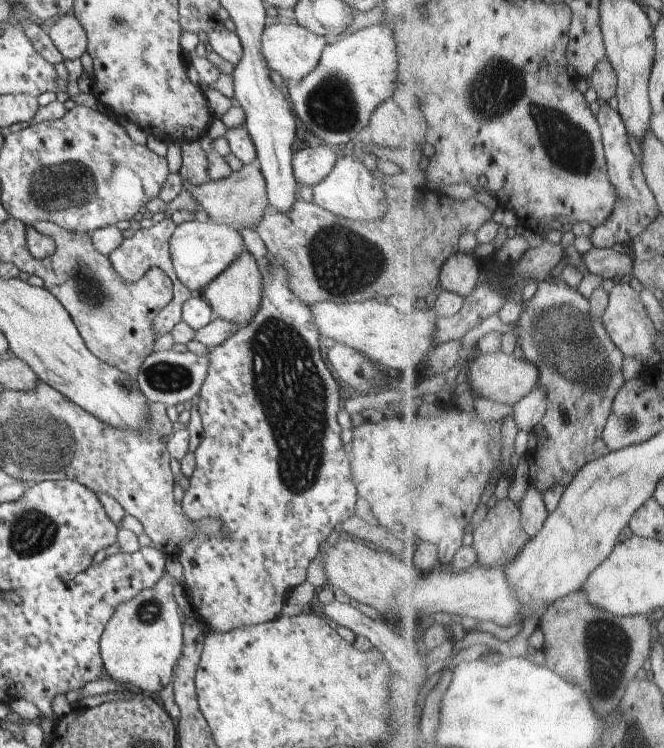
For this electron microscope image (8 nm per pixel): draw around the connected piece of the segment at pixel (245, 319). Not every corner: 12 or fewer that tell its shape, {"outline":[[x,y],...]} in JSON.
{"outline":[[247,250],[201,295],[214,318],[248,324],[261,306],[262,268]]}

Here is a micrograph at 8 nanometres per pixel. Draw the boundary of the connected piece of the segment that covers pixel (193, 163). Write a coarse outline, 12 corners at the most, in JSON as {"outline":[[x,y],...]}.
{"outline":[[200,140],[181,142],[179,175],[192,186],[208,181]]}

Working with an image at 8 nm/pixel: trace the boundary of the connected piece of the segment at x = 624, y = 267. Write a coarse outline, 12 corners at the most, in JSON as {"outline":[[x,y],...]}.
{"outline":[[593,246],[583,262],[605,279],[633,276],[635,260],[614,249]]}

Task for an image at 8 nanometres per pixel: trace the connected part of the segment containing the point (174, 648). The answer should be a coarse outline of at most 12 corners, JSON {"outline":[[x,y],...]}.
{"outline":[[166,571],[120,604],[99,640],[104,673],[155,697],[184,644]]}

